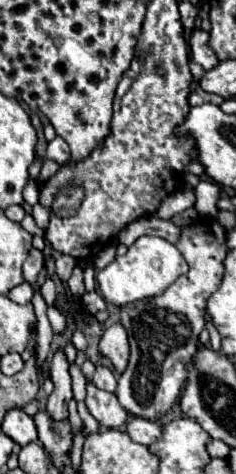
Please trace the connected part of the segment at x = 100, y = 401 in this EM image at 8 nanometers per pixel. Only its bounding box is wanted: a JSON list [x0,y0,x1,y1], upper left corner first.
[85,384,129,428]

